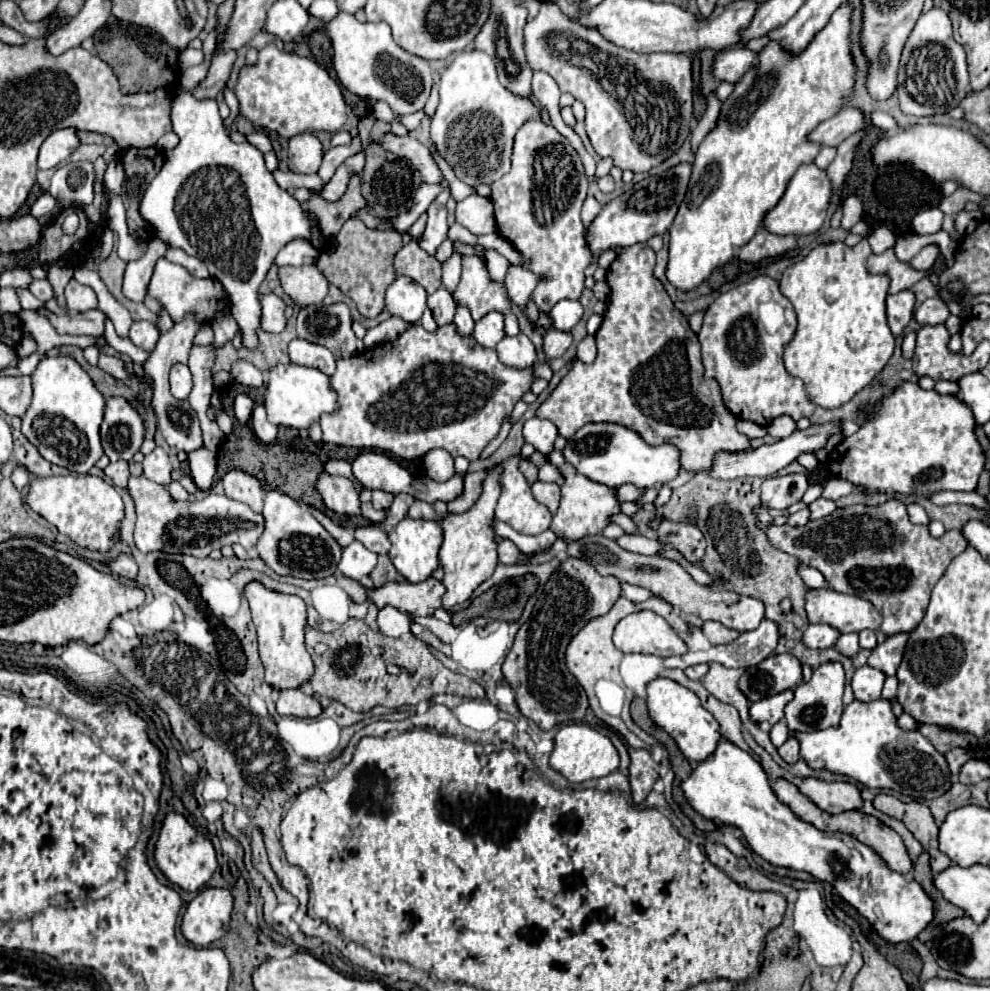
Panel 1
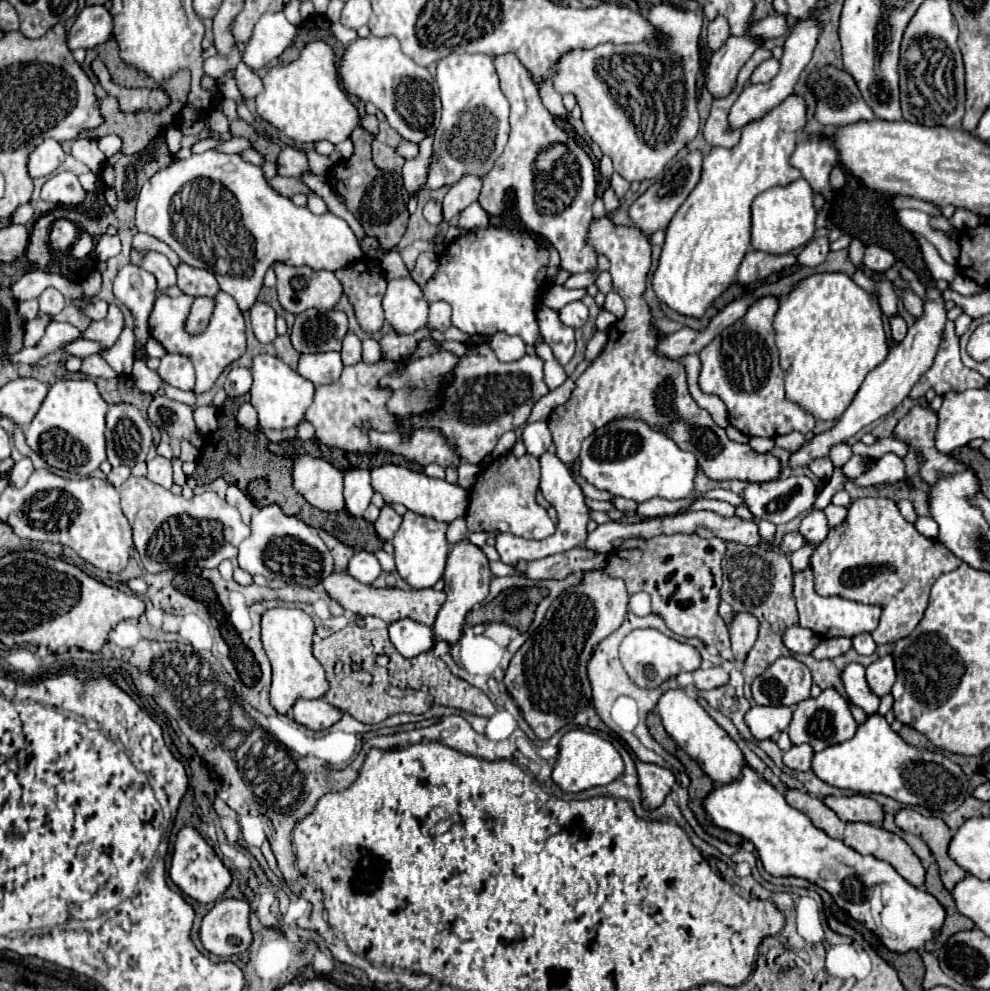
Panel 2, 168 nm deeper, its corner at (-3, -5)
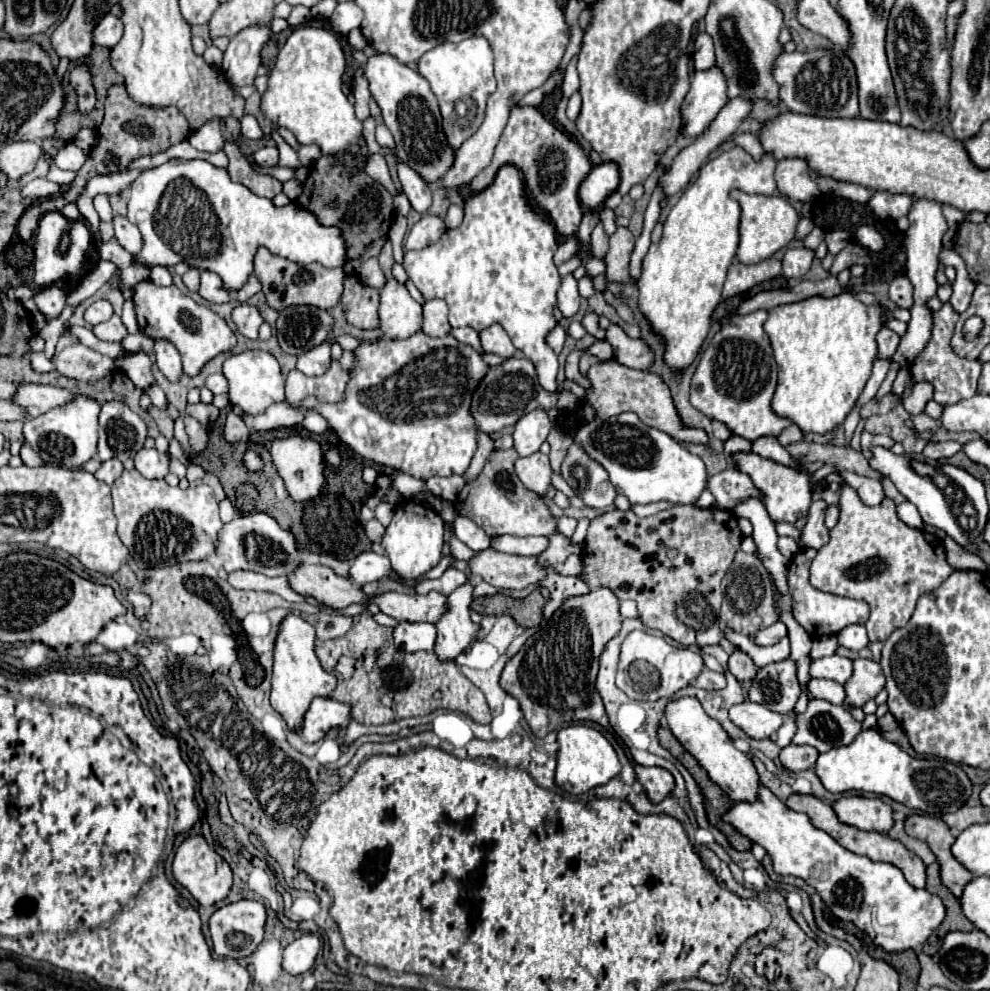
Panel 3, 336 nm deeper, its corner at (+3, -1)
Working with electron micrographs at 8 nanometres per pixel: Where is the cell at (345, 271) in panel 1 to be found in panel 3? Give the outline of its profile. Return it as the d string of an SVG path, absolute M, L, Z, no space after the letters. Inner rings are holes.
M346 275L340 303L350 325L358 329L378 327L378 289L364 285L358 275Z

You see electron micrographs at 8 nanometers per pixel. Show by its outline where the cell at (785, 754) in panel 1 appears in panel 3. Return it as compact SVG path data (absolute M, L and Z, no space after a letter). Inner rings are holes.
M786 745L782 751L780 751L780 761L786 769L790 771L804 771L804 769L812 769L814 763L818 759L818 751L810 745Z

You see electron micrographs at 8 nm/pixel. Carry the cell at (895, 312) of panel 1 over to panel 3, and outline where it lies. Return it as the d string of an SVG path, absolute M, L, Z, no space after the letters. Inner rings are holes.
M882 327L882 329L880 329L880 333L878 333L878 337L876 337L876 341L878 341L878 355L880 355L880 357L890 359L890 357L894 355L896 347L898 347L900 337L898 337L892 329Z

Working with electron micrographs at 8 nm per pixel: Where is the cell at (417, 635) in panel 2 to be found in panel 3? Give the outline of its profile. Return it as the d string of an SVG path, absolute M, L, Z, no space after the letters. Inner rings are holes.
M398 623L394 627L394 643L398 651L414 653L414 651L430 651L434 647L436 627L432 623Z

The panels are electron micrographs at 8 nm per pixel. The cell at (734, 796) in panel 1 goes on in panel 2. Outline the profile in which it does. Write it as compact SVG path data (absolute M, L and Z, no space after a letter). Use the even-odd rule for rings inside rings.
M744 767L740 781L714 789L704 799L704 809L714 825L752 841L758 849L764 869L770 875L802 877L826 889L840 909L876 933L890 951L908 953L910 949L920 949L928 939L932 939L936 931L942 929L946 915L944 907L934 895L922 887L910 885L890 863L878 861L872 855L862 857L842 841L828 837L822 829L814 827L814 823L804 813L790 807L784 795L778 793L752 767ZM876 885L882 885L880 919L874 919L870 901Z

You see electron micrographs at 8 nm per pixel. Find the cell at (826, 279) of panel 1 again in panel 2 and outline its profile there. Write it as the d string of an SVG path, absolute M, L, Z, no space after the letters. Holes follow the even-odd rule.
M818 273L800 281L788 299L780 301L780 309L774 317L774 331L776 347L780 351L780 365L786 373L786 397L804 411L812 413L818 421L840 419L866 375L888 355L882 311L876 297L868 295L844 273Z

